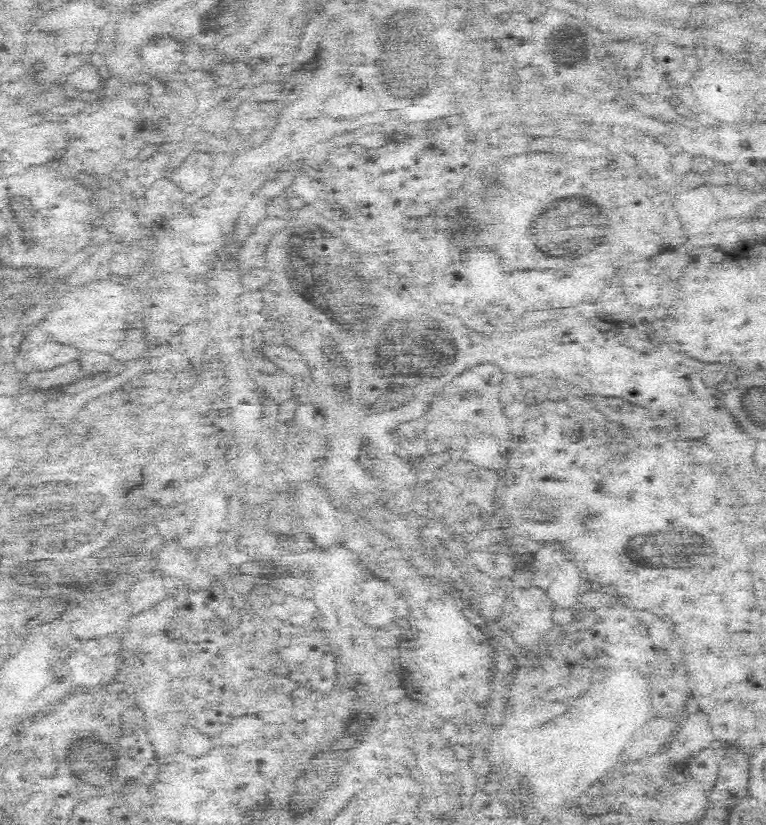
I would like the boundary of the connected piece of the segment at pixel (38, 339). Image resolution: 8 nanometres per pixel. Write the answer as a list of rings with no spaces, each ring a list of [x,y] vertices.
[[[34,325],[23,337],[19,355],[13,361],[17,367],[26,371],[43,371],[63,367],[78,359],[81,353],[72,346],[47,338],[46,334]]]

